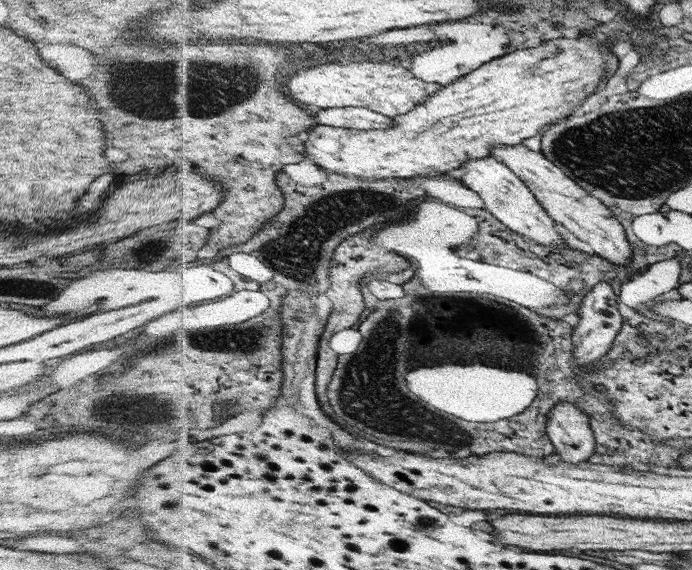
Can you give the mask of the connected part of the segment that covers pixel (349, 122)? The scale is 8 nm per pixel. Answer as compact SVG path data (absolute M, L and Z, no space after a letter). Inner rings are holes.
M336 107L316 110L317 124L351 129L387 129L394 127L394 118L366 107Z

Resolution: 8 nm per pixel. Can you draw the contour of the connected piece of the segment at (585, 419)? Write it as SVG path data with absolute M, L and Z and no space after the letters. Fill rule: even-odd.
M558 401L550 409L546 433L554 445L554 452L560 455L560 461L568 463L588 461L590 455L595 451L595 433L590 427L591 419L578 405L570 403L570 401Z

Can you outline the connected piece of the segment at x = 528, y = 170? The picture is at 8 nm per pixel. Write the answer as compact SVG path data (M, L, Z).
M498 144L490 150L490 154L503 162L528 186L552 220L561 224L578 240L590 244L597 256L609 260L612 264L620 264L620 266L628 266L632 262L631 244L626 239L622 224L608 209L608 206L586 188L580 188L577 181L570 178L562 168L554 166L554 163L550 162L544 154L540 151L529 150L523 144L514 146L500 146Z

